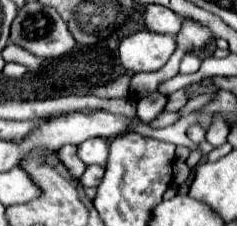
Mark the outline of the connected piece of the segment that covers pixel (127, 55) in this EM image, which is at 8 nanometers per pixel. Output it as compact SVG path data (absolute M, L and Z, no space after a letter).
M138 31L122 39L120 43L120 63L124 69L158 71L166 65L176 49L176 39L172 35L162 35L154 31Z

